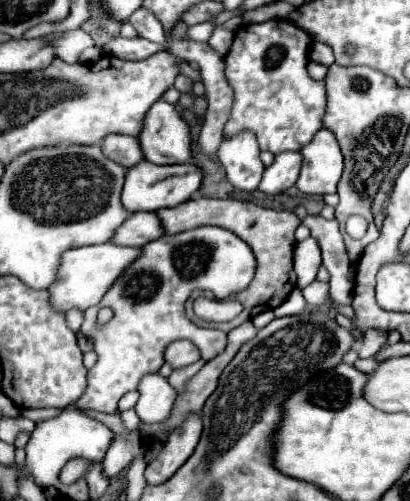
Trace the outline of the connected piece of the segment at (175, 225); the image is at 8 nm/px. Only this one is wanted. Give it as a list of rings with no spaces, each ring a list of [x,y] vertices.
[[[192,198],[188,202],[182,202],[174,208],[162,208],[156,212],[156,216],[160,218],[160,224],[164,228],[164,234],[178,234],[182,230],[190,230],[196,226],[204,226],[204,224],[212,224],[212,226],[222,226],[226,230],[232,230],[234,234],[238,234],[238,238],[242,238],[254,252],[256,256],[256,274],[254,280],[250,282],[250,286],[242,292],[238,292],[234,298],[242,302],[244,310],[230,322],[226,324],[212,324],[212,322],[204,322],[200,318],[196,318],[196,314],[192,312],[192,300],[186,302],[186,316],[202,328],[220,328],[224,332],[230,332],[232,328],[240,326],[242,322],[250,320],[252,316],[256,316],[258,312],[264,310],[272,310],[272,304],[276,300],[276,306],[280,304],[280,300],[286,300],[288,294],[294,290],[294,270],[292,270],[292,252],[296,246],[294,240],[294,232],[300,224],[300,218],[288,210],[268,210],[262,206],[256,206],[252,202],[240,202],[240,200],[214,200],[214,198]]]

